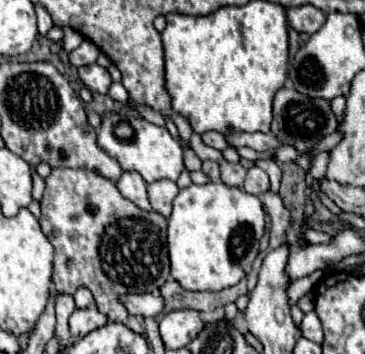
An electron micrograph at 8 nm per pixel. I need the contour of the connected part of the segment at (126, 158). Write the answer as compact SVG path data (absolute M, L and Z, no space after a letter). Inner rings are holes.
M119 113L105 115L103 123L101 123L101 129L99 129L99 135L97 135L97 143L113 159L119 161L123 171L137 171L137 173L141 173L141 177L147 183L153 183L153 181L159 181L159 179L177 181L181 171L185 169L185 165L183 165L183 149L181 149L179 141L173 139L171 133L165 127L157 127L157 125L149 123L147 119L143 119L143 117L123 117ZM121 121L131 125L131 129L133 129L131 139L119 139L117 137L115 129L117 129L117 125Z

